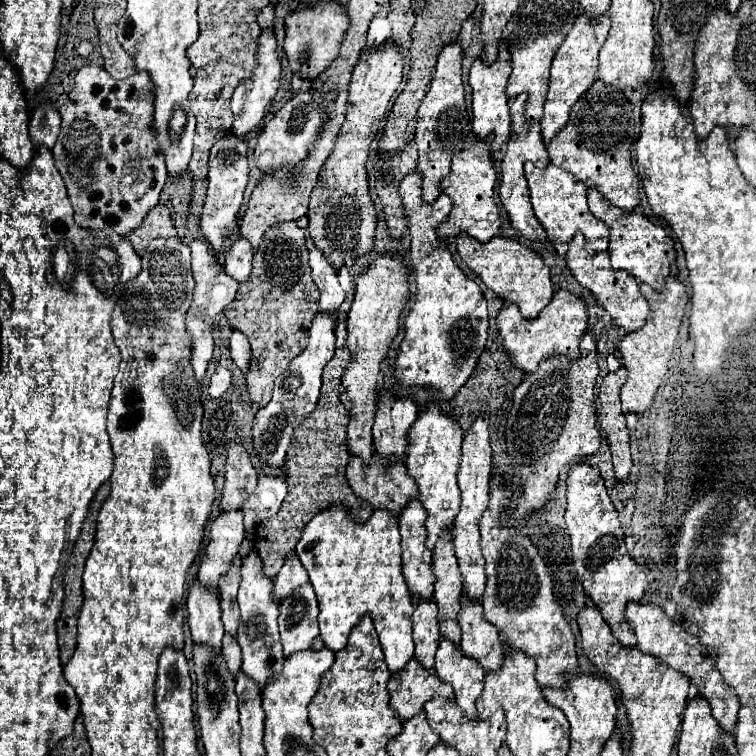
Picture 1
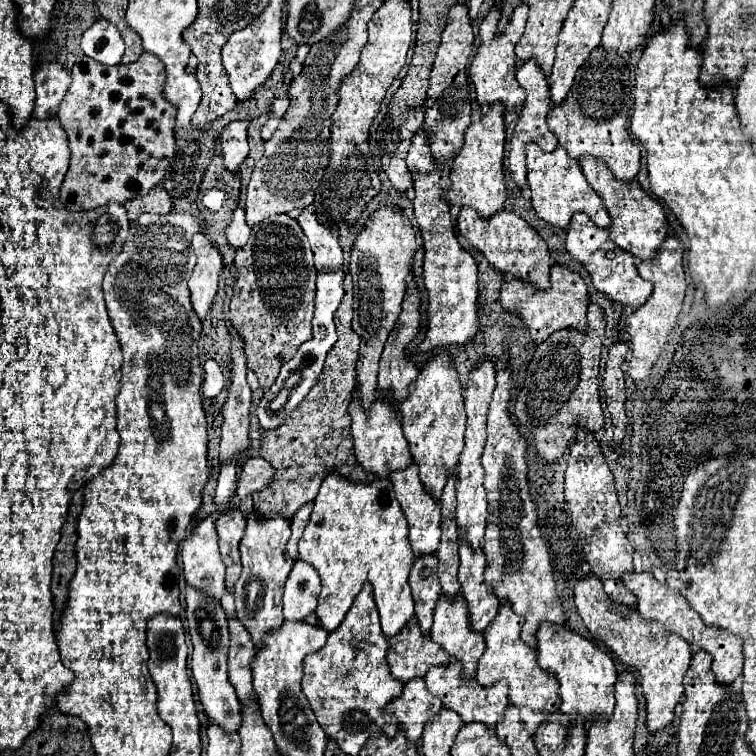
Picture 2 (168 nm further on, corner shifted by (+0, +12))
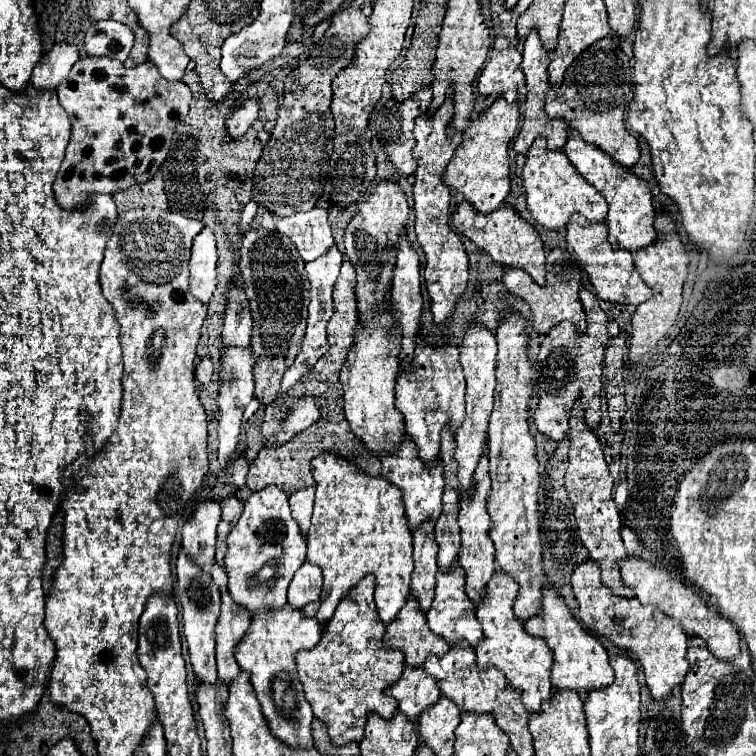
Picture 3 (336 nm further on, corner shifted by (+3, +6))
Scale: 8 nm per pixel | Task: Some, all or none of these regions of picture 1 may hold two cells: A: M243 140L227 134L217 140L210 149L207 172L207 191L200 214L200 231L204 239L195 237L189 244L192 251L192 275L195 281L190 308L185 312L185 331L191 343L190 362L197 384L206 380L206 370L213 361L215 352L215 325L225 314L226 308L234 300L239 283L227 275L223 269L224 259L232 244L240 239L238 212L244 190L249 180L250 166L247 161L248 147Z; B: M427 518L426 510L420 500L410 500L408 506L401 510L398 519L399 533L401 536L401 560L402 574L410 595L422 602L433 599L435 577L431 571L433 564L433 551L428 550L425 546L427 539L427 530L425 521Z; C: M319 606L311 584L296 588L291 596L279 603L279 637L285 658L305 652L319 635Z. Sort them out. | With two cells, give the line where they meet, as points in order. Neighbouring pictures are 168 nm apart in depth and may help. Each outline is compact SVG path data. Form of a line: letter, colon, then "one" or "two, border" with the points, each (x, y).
A: two, border (204, 238), (213, 257), (222, 267)
B: one
C: one

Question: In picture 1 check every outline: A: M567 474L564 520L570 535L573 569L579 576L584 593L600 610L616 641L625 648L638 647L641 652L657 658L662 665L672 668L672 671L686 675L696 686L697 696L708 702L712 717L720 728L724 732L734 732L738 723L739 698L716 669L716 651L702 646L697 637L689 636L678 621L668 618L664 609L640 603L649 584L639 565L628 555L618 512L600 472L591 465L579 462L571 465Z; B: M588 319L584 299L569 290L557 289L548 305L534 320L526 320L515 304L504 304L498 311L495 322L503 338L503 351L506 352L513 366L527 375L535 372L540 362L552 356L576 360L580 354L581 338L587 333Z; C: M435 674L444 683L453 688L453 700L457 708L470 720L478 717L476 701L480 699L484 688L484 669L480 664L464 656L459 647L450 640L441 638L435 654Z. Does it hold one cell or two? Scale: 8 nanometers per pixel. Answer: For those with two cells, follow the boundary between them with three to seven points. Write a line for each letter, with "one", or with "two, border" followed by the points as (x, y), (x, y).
A: two, border (639, 603), (632, 602), (625, 609), (624, 613), (625, 621), (633, 631), (637, 646)
B: one
C: one

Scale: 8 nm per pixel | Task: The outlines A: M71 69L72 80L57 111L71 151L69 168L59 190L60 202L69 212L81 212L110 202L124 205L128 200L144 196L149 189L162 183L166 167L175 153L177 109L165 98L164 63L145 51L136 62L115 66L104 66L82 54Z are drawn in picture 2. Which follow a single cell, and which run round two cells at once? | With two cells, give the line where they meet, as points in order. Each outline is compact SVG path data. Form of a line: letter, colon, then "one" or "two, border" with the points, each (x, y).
A: one

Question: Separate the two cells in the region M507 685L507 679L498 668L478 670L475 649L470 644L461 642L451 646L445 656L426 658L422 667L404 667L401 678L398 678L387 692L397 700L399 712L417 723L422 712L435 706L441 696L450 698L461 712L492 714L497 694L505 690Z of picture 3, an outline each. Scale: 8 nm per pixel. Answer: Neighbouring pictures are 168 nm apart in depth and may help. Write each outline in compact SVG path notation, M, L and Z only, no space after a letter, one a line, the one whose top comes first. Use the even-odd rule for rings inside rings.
M461 642L447 651L445 656L430 656L422 666L426 674L435 679L441 696L450 698L461 712L474 714L492 714L496 705L497 694L507 687L507 679L501 670L495 667L478 670L475 649L466 642Z
M404 667L401 678L387 692L397 700L399 712L414 723L441 697L435 679L426 674L422 667Z

